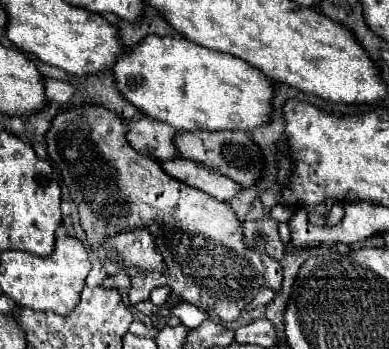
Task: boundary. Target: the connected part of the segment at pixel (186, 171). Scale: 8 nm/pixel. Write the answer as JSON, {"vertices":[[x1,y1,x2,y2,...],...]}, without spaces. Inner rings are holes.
{"vertices":[[178,157,178,159,170,159,170,161,160,161,160,163,162,163,162,169,166,173,170,173,174,179,186,181,190,187,196,187,196,189,212,195,218,201,230,201,242,191,240,183,236,183,230,177,224,177,224,175,216,173,214,169,208,169,206,165,200,165,196,161]]}

